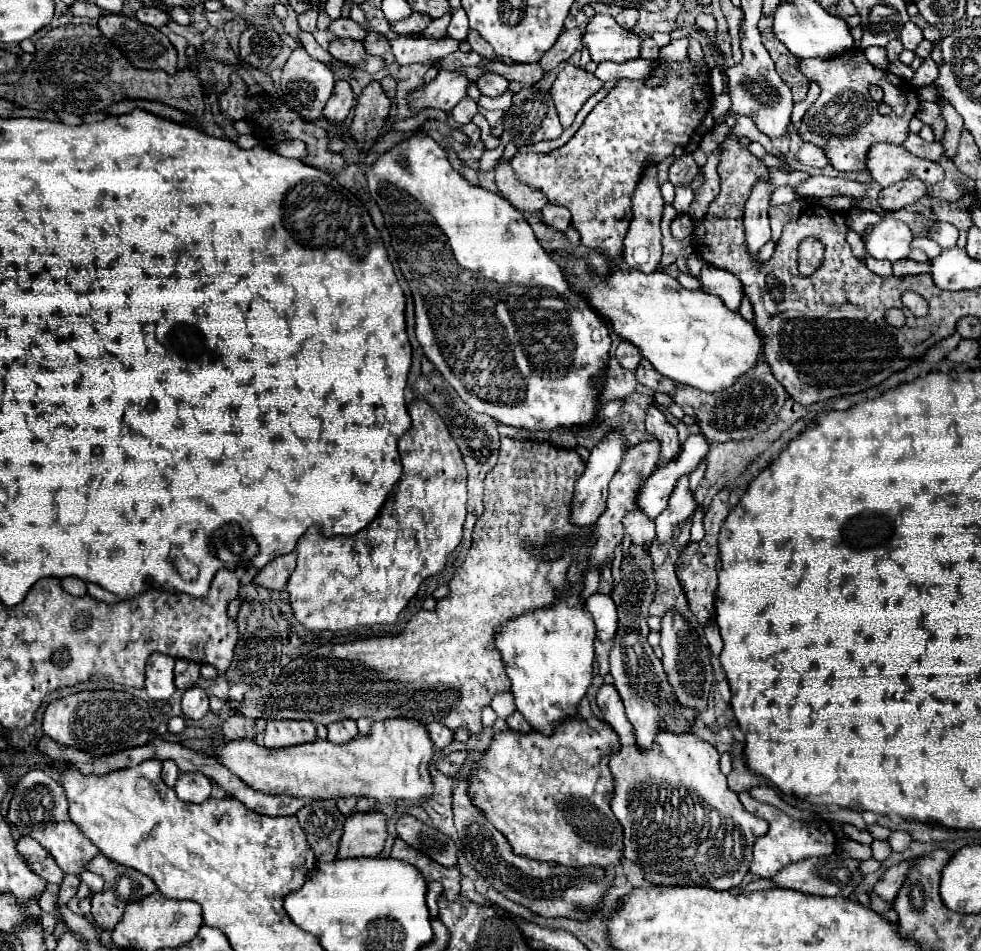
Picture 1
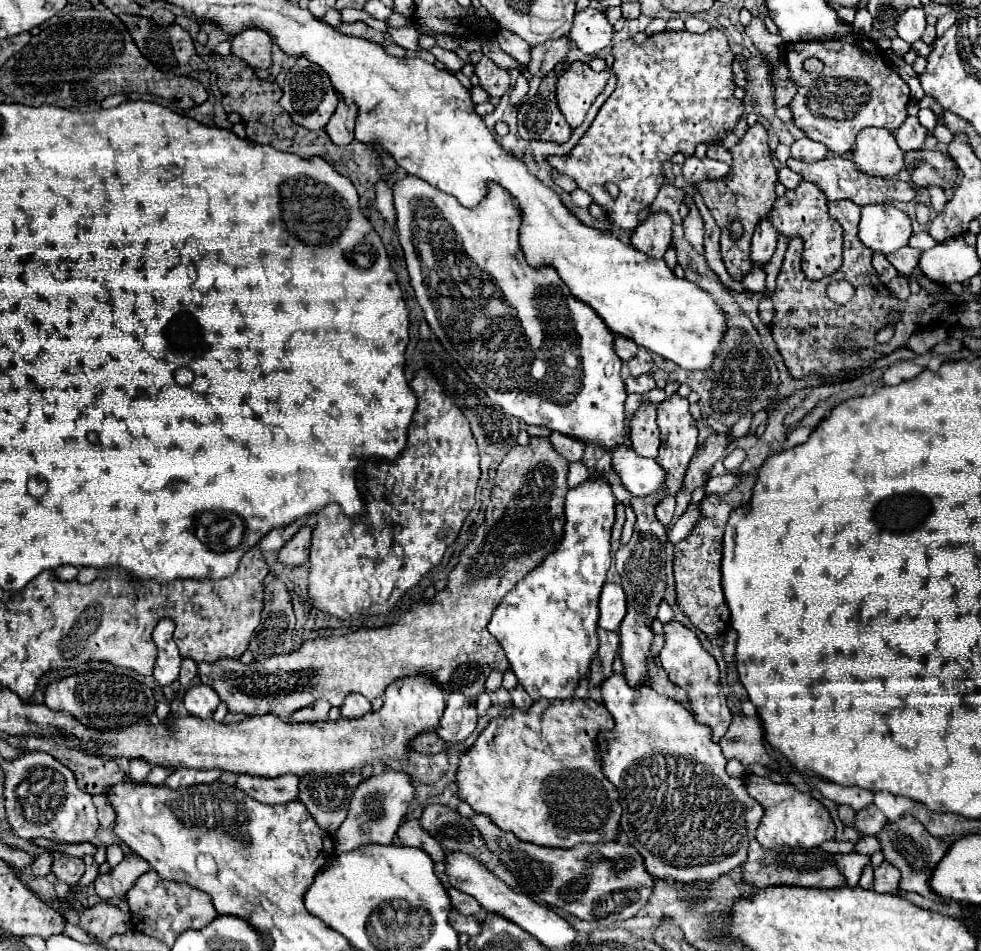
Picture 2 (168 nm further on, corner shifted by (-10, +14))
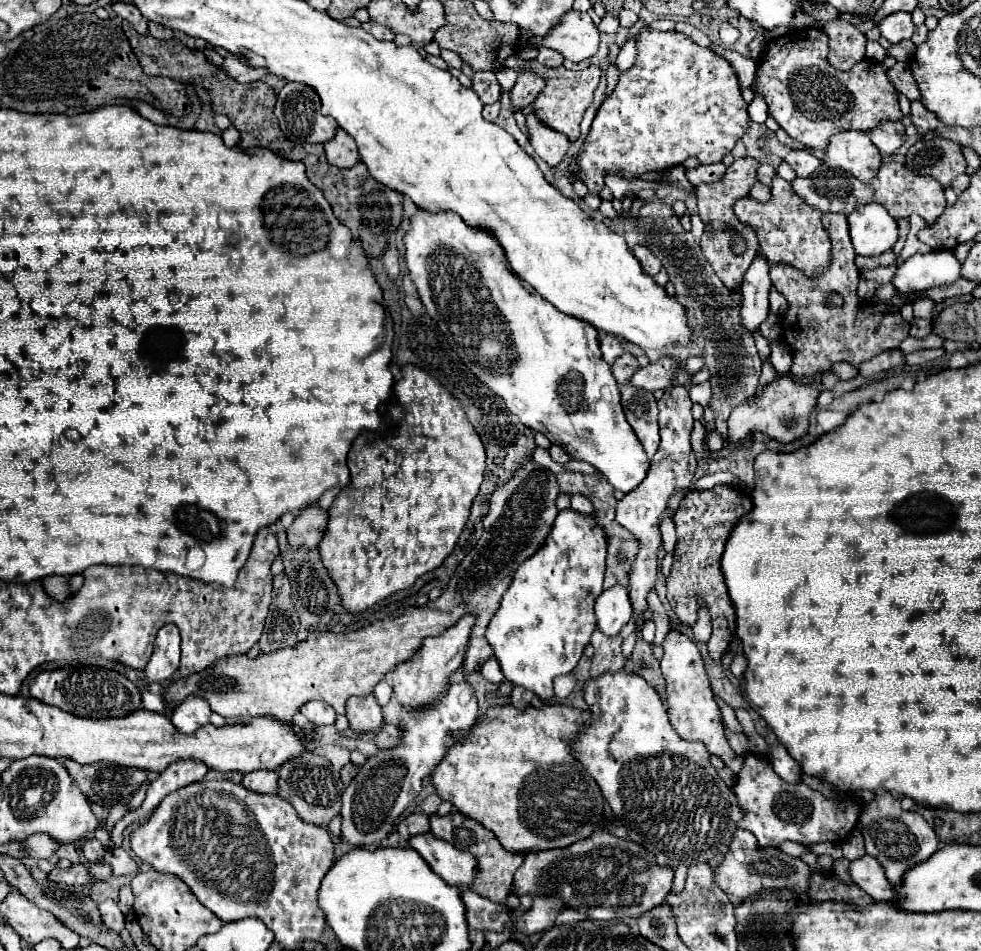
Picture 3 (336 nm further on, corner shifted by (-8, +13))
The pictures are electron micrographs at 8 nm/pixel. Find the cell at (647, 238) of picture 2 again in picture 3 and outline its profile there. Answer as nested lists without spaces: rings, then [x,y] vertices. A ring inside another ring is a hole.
[[[637,245],[637,247],[633,249],[633,255],[637,257],[637,261],[639,261],[641,267],[645,269],[645,273],[649,273],[649,275],[653,275],[653,277],[659,273],[659,269],[661,269],[661,261],[651,253],[649,247],[645,247],[645,245]]]

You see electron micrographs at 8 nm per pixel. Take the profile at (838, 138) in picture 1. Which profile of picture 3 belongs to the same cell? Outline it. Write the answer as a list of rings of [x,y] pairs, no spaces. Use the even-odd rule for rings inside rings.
[[[809,27],[785,33],[767,43],[755,77],[757,93],[769,105],[769,115],[797,141],[809,149],[825,151],[829,139],[845,129],[871,131],[883,121],[899,121],[899,91],[887,77],[887,69],[871,59],[855,63],[849,71],[835,69],[829,59],[829,37]]]

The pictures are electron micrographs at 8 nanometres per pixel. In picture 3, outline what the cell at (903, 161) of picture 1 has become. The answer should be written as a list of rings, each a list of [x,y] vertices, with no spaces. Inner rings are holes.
[[[841,131],[833,135],[829,147],[825,149],[823,161],[849,171],[861,183],[873,181],[883,165],[881,151],[863,131]]]

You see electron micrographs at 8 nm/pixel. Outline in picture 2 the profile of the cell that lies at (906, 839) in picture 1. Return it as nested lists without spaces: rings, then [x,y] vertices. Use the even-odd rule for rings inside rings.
[[[875,804],[863,808],[863,810],[859,810],[859,812],[855,814],[855,828],[857,828],[863,836],[873,836],[873,834],[877,834],[877,830],[883,828],[885,822],[887,822],[887,818],[883,816],[883,812],[881,812]]]

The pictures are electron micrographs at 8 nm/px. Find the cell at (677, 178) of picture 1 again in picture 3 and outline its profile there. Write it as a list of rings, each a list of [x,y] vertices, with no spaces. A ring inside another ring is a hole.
[[[713,163],[713,165],[699,165],[695,169],[687,169],[687,179],[691,185],[701,185],[701,183],[715,183],[725,175],[725,165],[723,163]]]

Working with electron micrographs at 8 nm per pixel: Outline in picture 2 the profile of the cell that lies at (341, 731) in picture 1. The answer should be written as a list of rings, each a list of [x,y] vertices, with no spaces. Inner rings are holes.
[[[351,694],[345,698],[345,704],[341,706],[341,714],[343,718],[347,720],[355,720],[355,718],[361,718],[365,714],[373,712],[371,708],[371,702],[365,698],[365,696],[359,696],[359,694]]]

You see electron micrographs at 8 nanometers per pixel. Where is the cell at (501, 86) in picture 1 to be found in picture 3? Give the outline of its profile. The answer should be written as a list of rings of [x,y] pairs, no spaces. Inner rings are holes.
[[[477,71],[473,77],[473,91],[479,95],[479,99],[489,105],[489,103],[495,103],[499,101],[499,95],[501,95],[501,85],[495,77],[495,71]]]

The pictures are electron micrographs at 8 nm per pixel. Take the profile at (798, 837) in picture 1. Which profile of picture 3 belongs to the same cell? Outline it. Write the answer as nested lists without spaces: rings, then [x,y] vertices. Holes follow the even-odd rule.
[[[755,755],[745,757],[745,765],[741,773],[737,775],[737,783],[733,787],[737,793],[737,801],[743,809],[747,809],[745,819],[741,821],[741,829],[751,831],[759,845],[775,847],[783,841],[795,841],[803,845],[823,843],[823,841],[843,841],[847,833],[855,827],[861,807],[849,799],[849,809],[843,807],[835,799],[823,797],[819,791],[813,791],[805,783],[801,785],[789,785],[777,777],[771,763],[765,759],[759,759]]]

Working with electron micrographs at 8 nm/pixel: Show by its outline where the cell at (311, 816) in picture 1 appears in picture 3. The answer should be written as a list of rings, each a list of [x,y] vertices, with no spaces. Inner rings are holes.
[[[305,753],[305,757],[297,757],[297,761],[287,761],[279,769],[279,797],[289,801],[299,817],[305,823],[327,827],[329,821],[341,813],[341,795],[345,791],[345,785],[339,777],[339,773],[331,767],[331,763],[315,753]]]

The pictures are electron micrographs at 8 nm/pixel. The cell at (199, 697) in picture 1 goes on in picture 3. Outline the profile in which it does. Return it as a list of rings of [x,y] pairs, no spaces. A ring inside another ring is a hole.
[[[189,695],[181,701],[181,705],[177,705],[171,721],[181,733],[195,733],[201,725],[209,723],[209,715],[209,703],[199,695]]]

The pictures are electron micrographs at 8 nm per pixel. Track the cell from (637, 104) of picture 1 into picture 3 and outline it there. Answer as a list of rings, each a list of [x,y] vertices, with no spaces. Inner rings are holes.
[[[651,27],[641,29],[637,47],[639,53],[635,65],[619,75],[613,93],[599,107],[573,165],[575,177],[589,187],[589,193],[599,193],[601,187],[605,187],[603,179],[609,173],[633,179],[647,171],[671,169],[683,163],[681,157],[699,157],[701,163],[719,163],[727,153],[731,153],[749,123],[747,103],[741,97],[737,75],[727,59],[719,57],[709,47],[697,45],[685,33],[655,31]]]

